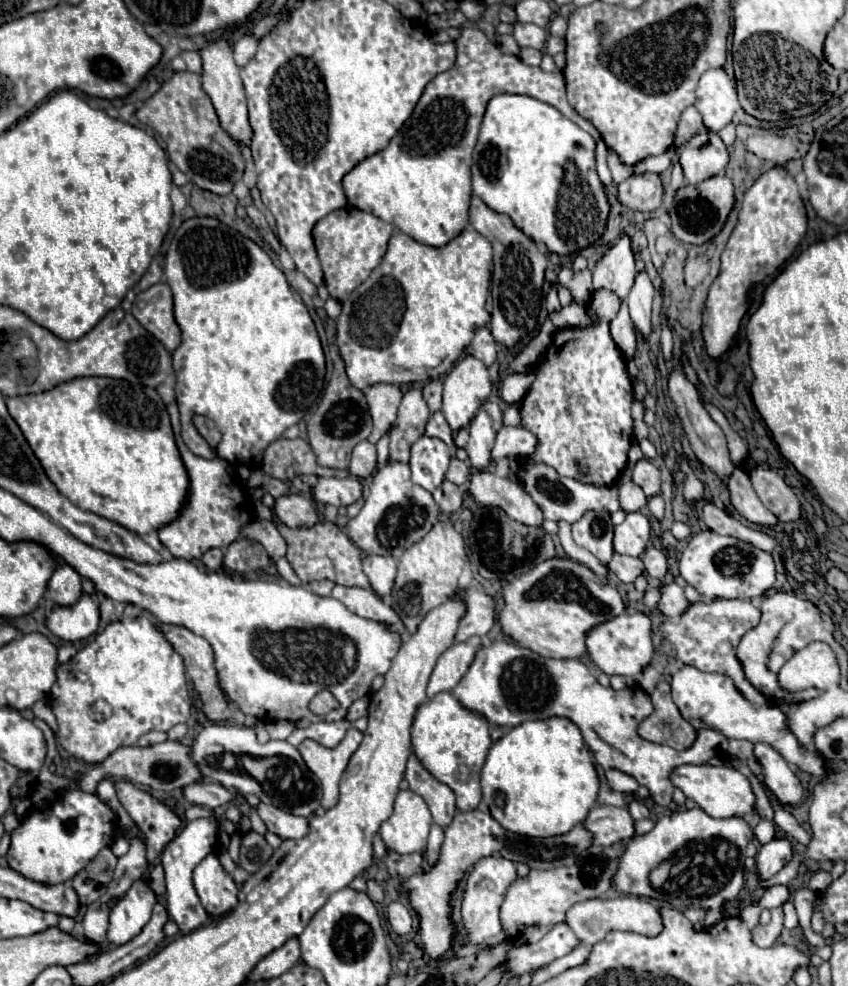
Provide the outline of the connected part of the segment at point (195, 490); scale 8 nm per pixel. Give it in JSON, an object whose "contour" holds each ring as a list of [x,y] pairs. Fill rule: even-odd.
{"contour":[[[168,408],[168,414],[172,420],[174,434],[176,434],[178,450],[180,450],[182,458],[186,460],[184,466],[188,468],[188,474],[190,474],[190,496],[188,496],[188,502],[186,502],[182,514],[172,524],[160,528],[158,536],[160,536],[160,542],[168,548],[168,552],[174,558],[196,560],[210,548],[230,546],[234,540],[240,538],[240,528],[244,524],[252,522],[254,518],[252,518],[250,510],[242,510],[246,496],[244,496],[242,488],[238,486],[238,482],[234,480],[234,476],[230,472],[226,472],[230,468],[230,464],[226,460],[222,460],[220,456],[200,458],[200,456],[192,454],[180,438],[178,408]]]}

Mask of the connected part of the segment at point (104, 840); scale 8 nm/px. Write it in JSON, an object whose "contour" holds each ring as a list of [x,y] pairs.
{"contour":[[[82,790],[62,792],[48,808],[34,810],[12,832],[12,844],[6,854],[8,866],[28,880],[42,884],[62,884],[72,880],[102,848],[106,848],[116,832],[114,812],[96,796]]]}

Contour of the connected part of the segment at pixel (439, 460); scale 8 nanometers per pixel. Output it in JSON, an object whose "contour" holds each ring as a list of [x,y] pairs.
{"contour":[[[422,436],[412,446],[412,458],[410,458],[412,482],[426,488],[428,492],[434,492],[442,484],[449,464],[448,446],[438,438]]]}

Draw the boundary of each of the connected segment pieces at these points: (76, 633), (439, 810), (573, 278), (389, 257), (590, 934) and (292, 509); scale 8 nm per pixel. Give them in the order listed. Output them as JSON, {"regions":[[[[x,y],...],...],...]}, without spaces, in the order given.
{"regions":[[[[82,594],[82,598],[72,606],[56,606],[48,620],[48,628],[64,642],[86,640],[96,634],[100,624],[98,604],[92,596]]],[[[410,754],[408,758],[408,766],[406,766],[406,780],[410,784],[410,790],[416,792],[418,796],[424,798],[424,802],[428,804],[432,818],[438,826],[446,828],[450,824],[450,820],[456,814],[456,800],[454,800],[454,792],[438,782],[422,764],[420,760]]],[[[562,268],[558,278],[560,278],[560,284],[572,292],[576,304],[580,306],[590,304],[590,292],[594,292],[594,288],[592,288],[592,274],[588,270],[572,272],[570,268]]],[[[464,230],[458,238],[450,240],[444,248],[432,248],[432,246],[420,246],[416,240],[412,240],[410,236],[402,234],[402,232],[396,232],[392,238],[390,238],[390,244],[388,244],[388,252],[384,256],[384,260],[372,270],[372,274],[368,276],[366,282],[362,282],[350,296],[348,300],[342,304],[342,314],[338,316],[338,334],[336,334],[336,342],[340,346],[340,354],[346,362],[346,374],[352,382],[352,386],[356,386],[358,390],[364,390],[372,384],[386,383],[386,384],[407,384],[423,381],[426,383],[430,380],[440,378],[444,372],[448,372],[456,360],[460,356],[464,356],[468,344],[472,342],[472,336],[476,332],[476,328],[482,328],[482,326],[488,326],[488,322],[491,320],[492,305],[487,305],[490,294],[490,278],[492,278],[492,244],[480,236],[478,232],[474,230]]],[[[620,896],[620,898],[594,898],[580,904],[574,904],[566,914],[566,924],[574,930],[582,944],[594,946],[600,942],[608,932],[622,930],[622,932],[636,932],[642,936],[658,936],[664,928],[660,910],[648,902],[646,898],[638,896]]],[[[288,494],[288,496],[278,498],[274,506],[274,514],[288,528],[310,528],[318,522],[314,504],[300,494]]]]}

